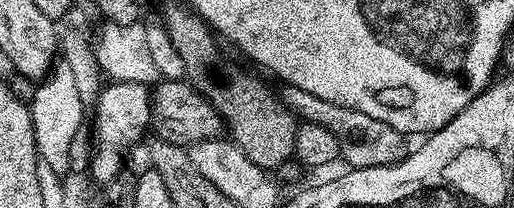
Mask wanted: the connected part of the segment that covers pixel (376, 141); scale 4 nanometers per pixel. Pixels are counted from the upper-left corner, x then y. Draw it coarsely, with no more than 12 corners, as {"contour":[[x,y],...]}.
{"contour":[[286,85],[280,101],[337,136],[350,169],[391,166],[406,137],[384,121]]}

